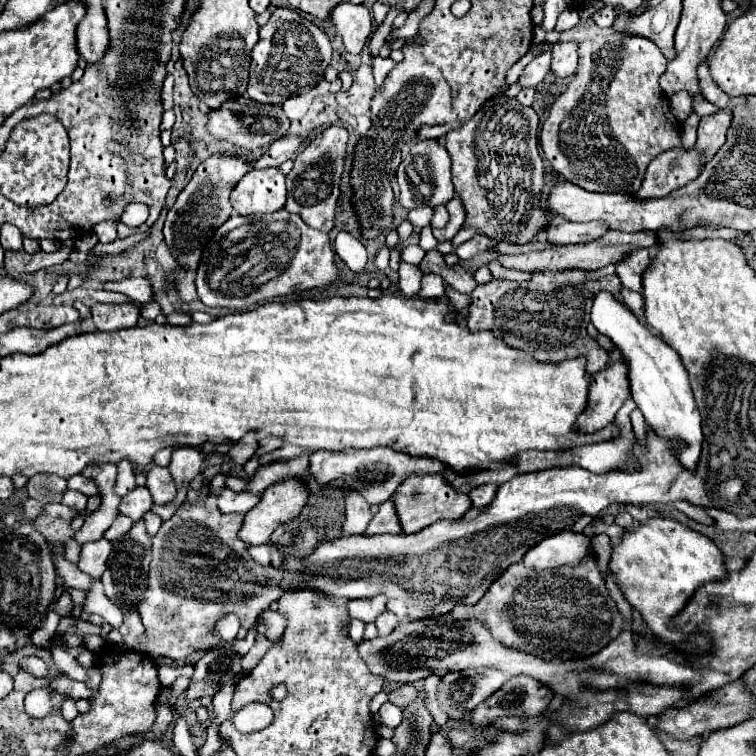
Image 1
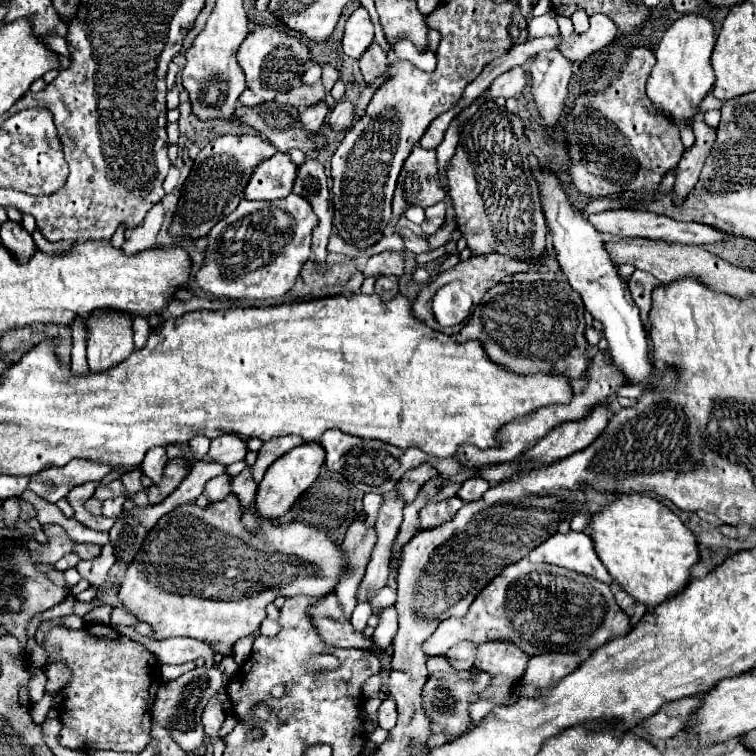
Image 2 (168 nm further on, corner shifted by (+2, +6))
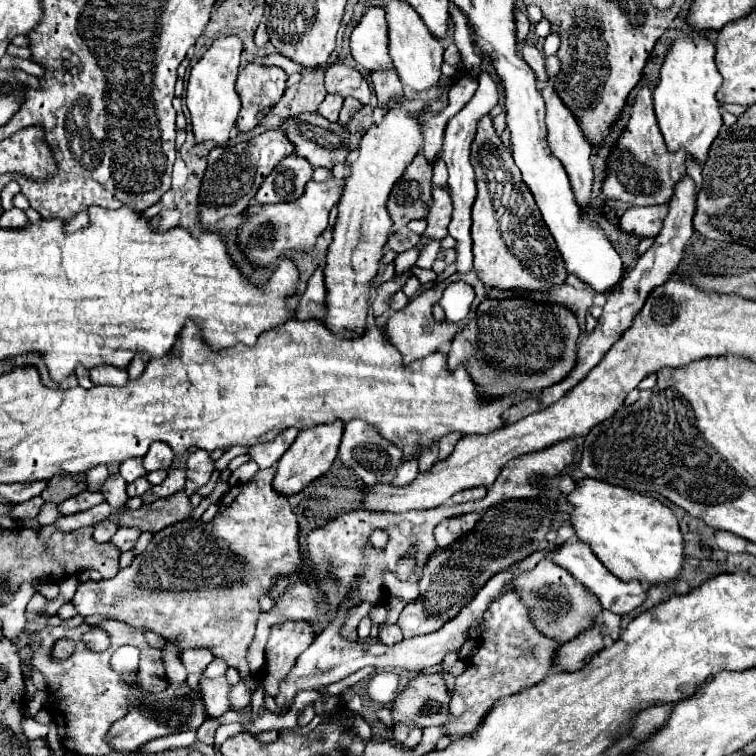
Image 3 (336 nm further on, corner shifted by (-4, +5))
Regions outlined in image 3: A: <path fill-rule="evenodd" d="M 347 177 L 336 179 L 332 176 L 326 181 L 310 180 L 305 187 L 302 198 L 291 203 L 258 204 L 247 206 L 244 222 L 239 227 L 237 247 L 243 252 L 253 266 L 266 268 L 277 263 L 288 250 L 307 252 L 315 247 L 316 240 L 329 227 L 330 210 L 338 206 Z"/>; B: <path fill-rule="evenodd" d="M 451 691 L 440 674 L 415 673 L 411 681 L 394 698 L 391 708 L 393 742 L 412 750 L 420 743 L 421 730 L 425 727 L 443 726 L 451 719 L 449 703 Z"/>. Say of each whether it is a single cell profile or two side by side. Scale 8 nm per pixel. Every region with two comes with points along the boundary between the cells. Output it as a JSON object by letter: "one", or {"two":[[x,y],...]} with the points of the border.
{"A":"one","B":{"two":[[392,729],[399,724],[407,724],[421,729]]}}

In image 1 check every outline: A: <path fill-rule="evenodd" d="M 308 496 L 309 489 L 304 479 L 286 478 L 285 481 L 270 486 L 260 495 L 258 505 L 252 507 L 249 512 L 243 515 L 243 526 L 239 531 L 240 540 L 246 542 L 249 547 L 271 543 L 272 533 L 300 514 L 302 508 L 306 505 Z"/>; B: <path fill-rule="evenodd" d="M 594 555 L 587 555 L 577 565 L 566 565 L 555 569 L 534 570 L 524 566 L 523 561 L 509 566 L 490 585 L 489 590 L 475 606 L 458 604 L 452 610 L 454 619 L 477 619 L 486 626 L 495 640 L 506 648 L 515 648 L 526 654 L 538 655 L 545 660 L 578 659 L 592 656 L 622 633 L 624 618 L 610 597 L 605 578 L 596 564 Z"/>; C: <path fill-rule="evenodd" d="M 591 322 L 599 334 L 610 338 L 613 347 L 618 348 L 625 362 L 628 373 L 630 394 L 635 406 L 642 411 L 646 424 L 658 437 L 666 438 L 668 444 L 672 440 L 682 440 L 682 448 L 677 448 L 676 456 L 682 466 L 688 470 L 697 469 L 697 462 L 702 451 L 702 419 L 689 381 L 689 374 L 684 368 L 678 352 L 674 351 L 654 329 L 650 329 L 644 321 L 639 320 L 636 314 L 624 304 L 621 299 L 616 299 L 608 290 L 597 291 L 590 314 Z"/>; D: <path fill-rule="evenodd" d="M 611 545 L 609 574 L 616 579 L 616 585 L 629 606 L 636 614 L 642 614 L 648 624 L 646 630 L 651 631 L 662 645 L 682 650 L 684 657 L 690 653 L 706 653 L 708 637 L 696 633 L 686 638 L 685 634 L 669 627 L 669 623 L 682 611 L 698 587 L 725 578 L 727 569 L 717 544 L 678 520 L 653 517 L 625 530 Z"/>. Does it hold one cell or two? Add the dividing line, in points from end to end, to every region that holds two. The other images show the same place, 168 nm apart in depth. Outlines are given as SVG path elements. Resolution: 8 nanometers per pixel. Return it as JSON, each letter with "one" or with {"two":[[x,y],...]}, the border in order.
{"A":"one","B":"one","C":"one","D":"one"}

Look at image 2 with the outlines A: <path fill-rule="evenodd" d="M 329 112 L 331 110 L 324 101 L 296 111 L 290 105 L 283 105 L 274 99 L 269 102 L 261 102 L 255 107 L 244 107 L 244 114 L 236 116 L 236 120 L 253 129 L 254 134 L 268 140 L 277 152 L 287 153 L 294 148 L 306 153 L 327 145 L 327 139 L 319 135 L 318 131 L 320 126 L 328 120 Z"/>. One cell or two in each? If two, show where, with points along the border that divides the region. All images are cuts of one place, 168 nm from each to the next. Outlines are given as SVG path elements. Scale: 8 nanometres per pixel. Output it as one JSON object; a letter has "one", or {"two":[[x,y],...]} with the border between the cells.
{"A":{"two":[[298,111],[299,127],[306,133],[317,133]]}}

